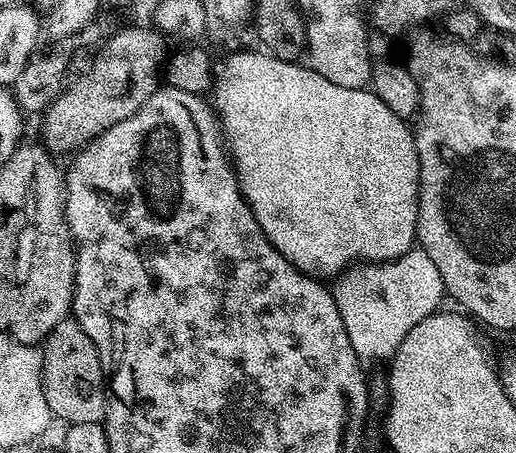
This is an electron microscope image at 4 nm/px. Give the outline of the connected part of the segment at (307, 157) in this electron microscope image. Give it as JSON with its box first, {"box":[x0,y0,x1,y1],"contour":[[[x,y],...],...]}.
{"box":[212,48,420,279],"contour":[[[257,48],[246,49],[243,53],[234,53],[226,57],[217,66],[212,86],[212,108],[220,122],[220,132],[228,146],[228,157],[238,175],[238,186],[242,198],[250,204],[256,223],[264,235],[302,273],[319,279],[337,278],[355,263],[373,263],[376,261],[395,261],[410,249],[415,248],[418,236],[418,180],[420,179],[420,159],[416,155],[416,143],[411,126],[400,115],[396,115],[369,88],[349,89],[336,87],[320,75],[298,61],[276,59],[272,54]]]}

